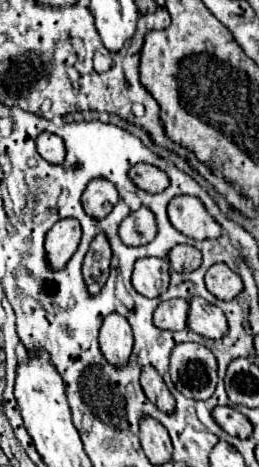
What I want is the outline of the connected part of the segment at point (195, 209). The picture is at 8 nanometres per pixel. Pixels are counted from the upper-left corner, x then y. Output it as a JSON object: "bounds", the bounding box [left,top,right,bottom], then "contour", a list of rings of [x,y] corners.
{"bounds":[168,196,222,240],"contour":[[[176,196],[168,204],[170,224],[194,240],[218,238],[222,228],[212,220],[202,202],[194,196]]]}

